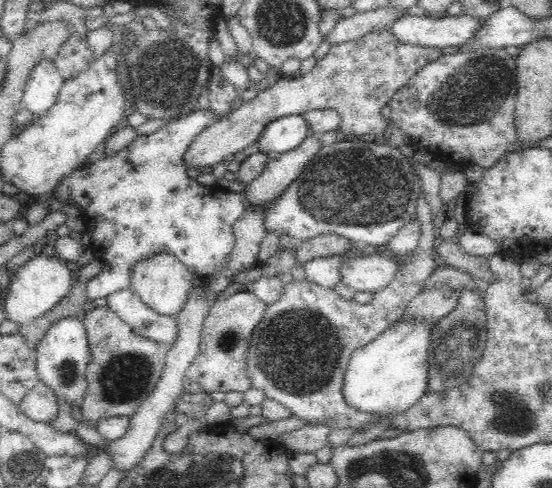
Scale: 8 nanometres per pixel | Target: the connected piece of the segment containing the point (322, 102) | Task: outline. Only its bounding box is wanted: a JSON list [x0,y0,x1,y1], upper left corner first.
[183,28,442,168]

